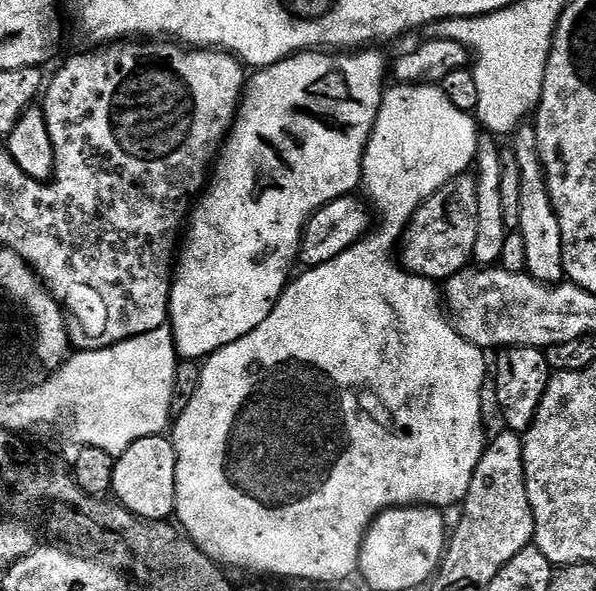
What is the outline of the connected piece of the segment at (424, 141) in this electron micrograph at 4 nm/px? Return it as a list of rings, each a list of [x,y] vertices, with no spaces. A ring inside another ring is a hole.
[[[414,83],[388,86],[383,92],[383,103],[379,106],[377,121],[363,154],[361,187],[362,190],[367,190],[366,198],[377,216],[373,233],[345,249],[345,253],[333,257],[333,261],[306,268],[302,272],[304,275],[296,274],[283,288],[269,317],[265,317],[265,321],[261,321],[261,325],[257,325],[253,333],[225,345],[220,351],[214,351],[202,364],[197,393],[193,393],[193,401],[189,401],[184,411],[178,412],[173,423],[173,442],[177,457],[174,518],[187,538],[216,563],[231,569],[237,569],[243,563],[243,511],[247,511],[243,503],[275,503],[275,507],[267,507],[267,511],[275,511],[275,519],[287,519],[287,523],[291,523],[295,531],[307,531],[307,535],[315,535],[315,539],[319,539],[319,535],[331,535],[331,539],[339,539],[339,543],[331,543],[331,555],[347,555],[347,543],[343,543],[343,539],[355,539],[355,551],[361,553],[363,538],[367,536],[371,522],[382,511],[412,505],[448,509],[454,503],[455,506],[462,504],[463,498],[469,493],[469,481],[473,481],[473,473],[481,461],[485,446],[483,382],[486,379],[488,382],[489,379],[489,359],[483,356],[486,355],[484,348],[465,341],[465,337],[457,333],[445,310],[444,296],[440,288],[439,291],[435,288],[438,287],[436,280],[403,270],[395,254],[397,244],[403,238],[403,230],[410,225],[413,213],[417,213],[419,206],[433,197],[437,189],[444,187],[449,180],[466,172],[474,164],[480,134],[476,120],[468,112],[457,109],[457,105],[453,105],[453,101],[445,97],[442,86]],[[247,439],[251,439],[251,443],[263,443],[263,451],[271,451],[271,447],[279,447],[279,451],[283,451],[283,447],[291,447],[291,451],[315,451],[315,455],[311,455],[311,459],[275,459],[275,463],[263,463],[263,467],[247,467],[247,459],[243,459],[243,451],[247,451]],[[243,495],[259,495],[259,499],[243,499]]]

